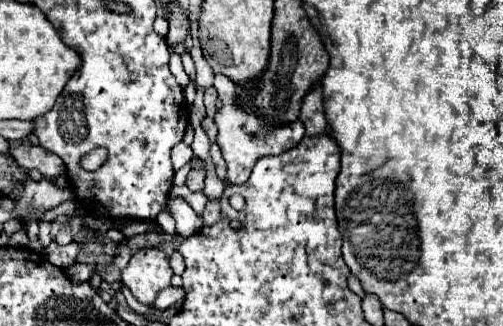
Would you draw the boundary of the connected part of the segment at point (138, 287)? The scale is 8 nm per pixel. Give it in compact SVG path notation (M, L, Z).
M140 249L132 255L128 267L122 271L122 283L132 291L132 295L152 307L154 299L162 289L170 285L172 267L168 257L160 249Z

